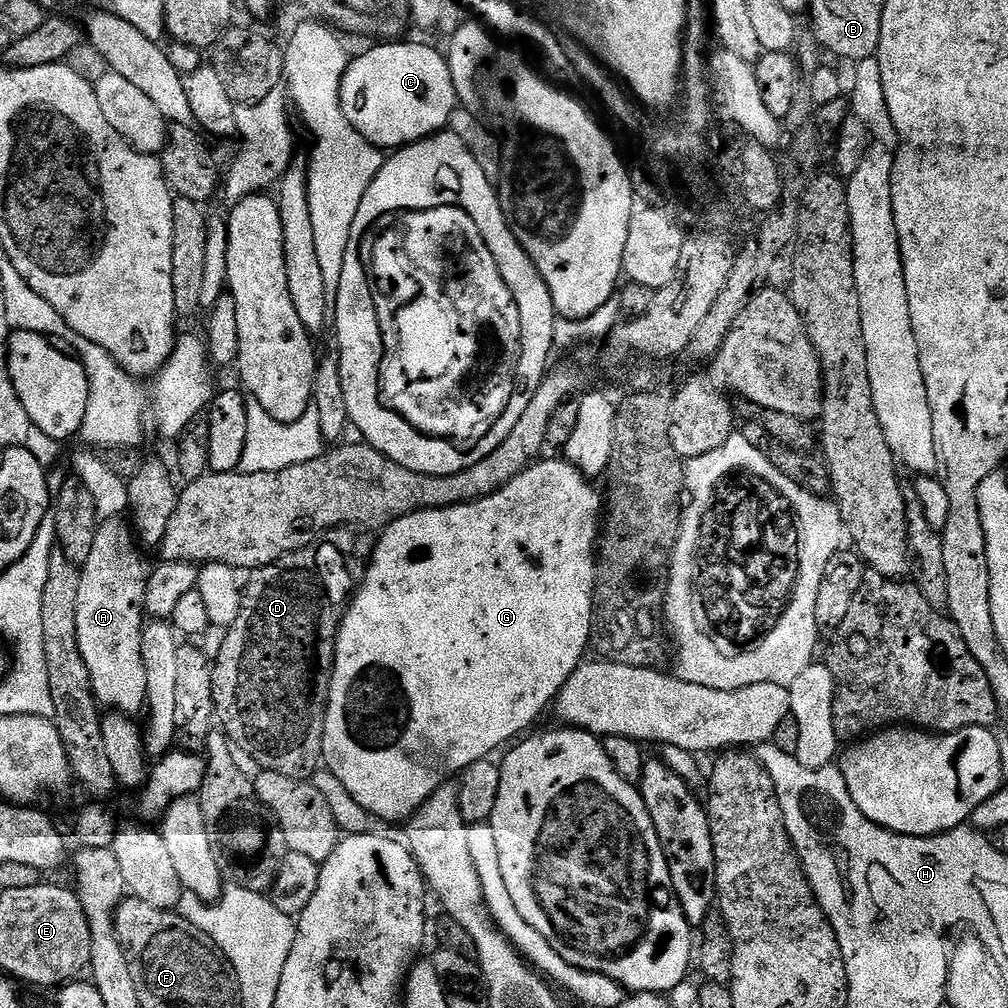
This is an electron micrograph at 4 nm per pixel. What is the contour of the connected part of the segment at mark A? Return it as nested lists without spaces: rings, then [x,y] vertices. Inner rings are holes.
[[[123,519],[103,521],[97,527],[90,558],[86,558],[80,568],[78,582],[78,650],[82,650],[82,662],[86,662],[86,670],[90,670],[92,695],[96,697],[97,705],[125,714],[143,713],[148,703],[142,638],[146,627],[146,597],[150,572],[147,567],[144,569],[144,560],[140,557],[139,550],[141,551],[133,529]]]

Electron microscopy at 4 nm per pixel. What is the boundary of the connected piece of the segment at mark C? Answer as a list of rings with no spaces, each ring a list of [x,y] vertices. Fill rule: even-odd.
[[[380,42],[377,48],[353,59],[342,78],[340,101],[350,126],[381,150],[399,150],[417,144],[429,136],[437,135],[449,127],[452,112],[458,106],[454,78],[445,53],[428,44],[400,44],[404,42]]]

